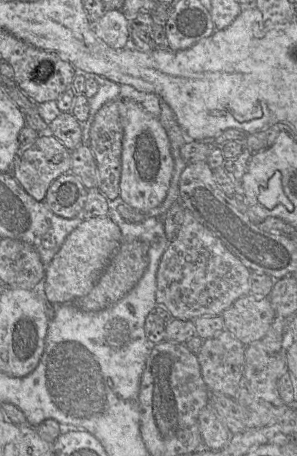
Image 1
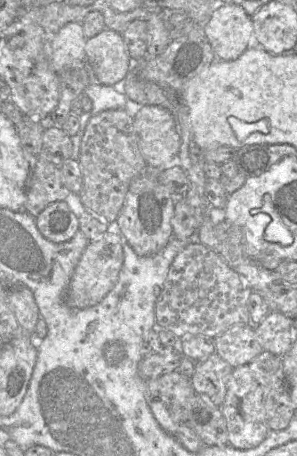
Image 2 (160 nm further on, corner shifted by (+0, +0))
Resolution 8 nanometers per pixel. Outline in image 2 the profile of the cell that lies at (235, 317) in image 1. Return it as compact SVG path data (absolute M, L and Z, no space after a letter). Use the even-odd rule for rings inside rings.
M235 324L214 339L215 352L234 369L254 360L263 348L256 335L256 325Z

